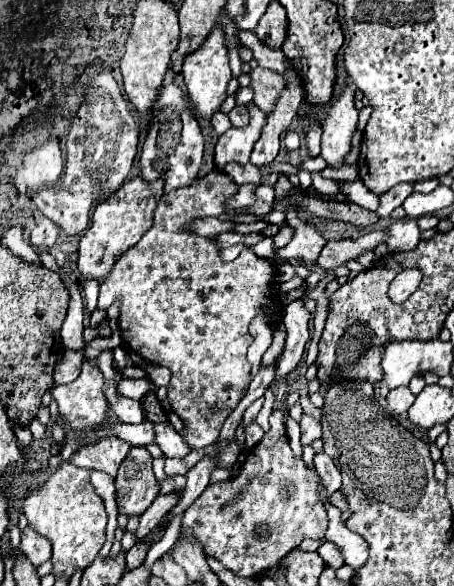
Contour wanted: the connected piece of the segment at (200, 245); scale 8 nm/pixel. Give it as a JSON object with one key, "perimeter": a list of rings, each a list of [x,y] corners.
{"perimeter":[[[211,171],[203,179],[191,183],[191,187],[183,187],[171,193],[165,193],[159,199],[155,209],[153,227],[143,235],[143,239],[115,263],[115,271],[107,275],[99,289],[99,309],[107,309],[115,299],[121,301],[119,315],[119,331],[121,337],[129,343],[129,347],[139,353],[145,361],[153,365],[167,367],[171,371],[171,383],[167,385],[167,397],[173,411],[183,421],[181,437],[187,439],[191,449],[201,449],[219,439],[219,431],[225,423],[227,413],[231,413],[243,397],[243,391],[251,381],[251,363],[245,353],[253,343],[249,335],[249,321],[263,309],[271,323],[279,321],[277,307],[277,287],[273,281],[277,279],[277,269],[265,259],[257,257],[251,249],[245,249],[235,261],[223,263],[219,257],[219,247],[213,239],[197,237],[187,233],[185,227],[199,217],[219,217],[225,219],[229,215],[225,203],[231,195],[235,195],[237,185],[223,173]]]}

